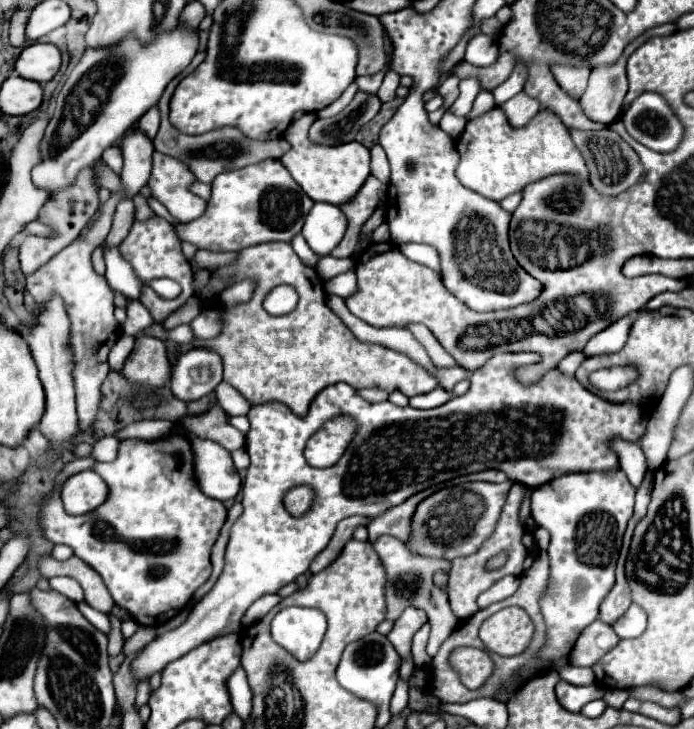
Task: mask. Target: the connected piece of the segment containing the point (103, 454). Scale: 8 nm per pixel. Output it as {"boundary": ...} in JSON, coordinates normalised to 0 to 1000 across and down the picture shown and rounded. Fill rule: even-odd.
{"boundary":[[[150,598],[150,601],[144,601],[144,604],[138,604],[138,606],[133,609],[133,623],[130,623],[130,628],[159,634],[161,628],[167,628],[167,612],[170,612],[170,601],[164,601],[164,598]]]}

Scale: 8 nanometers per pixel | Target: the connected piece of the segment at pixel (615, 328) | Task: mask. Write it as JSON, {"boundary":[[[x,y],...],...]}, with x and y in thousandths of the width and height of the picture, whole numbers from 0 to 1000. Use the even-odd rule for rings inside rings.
{"boundary":[[[899,433],[893,436],[890,442],[885,442],[882,447],[876,447],[873,453],[862,455],[844,475],[841,475],[841,486],[844,491],[853,491],[853,488],[862,488],[862,486],[882,486],[882,483],[890,483],[899,469],[902,469],[902,461],[905,461],[905,450],[911,444],[911,436],[914,433]]]}

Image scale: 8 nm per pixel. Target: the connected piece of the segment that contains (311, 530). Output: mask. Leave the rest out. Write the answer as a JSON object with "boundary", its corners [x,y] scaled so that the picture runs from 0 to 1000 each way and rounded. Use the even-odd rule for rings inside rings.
{"boundary":[[[715,486],[700,497],[700,502],[695,502],[677,516],[680,527],[669,543],[651,543],[643,554],[622,562],[599,562],[591,557],[576,560],[562,551],[533,554],[524,546],[519,546],[513,535],[501,527],[481,527],[464,535],[452,546],[452,551],[447,551],[447,562],[441,571],[424,568],[406,551],[366,554],[357,565],[360,590],[354,595],[354,617],[360,623],[360,642],[349,669],[352,702],[331,727],[331,743],[326,752],[326,776],[308,807],[277,834],[271,848],[256,861],[225,872],[190,905],[187,922],[193,927],[193,936],[202,938],[216,927],[231,925],[236,914],[242,914],[248,905],[262,903],[262,897],[274,894],[280,886],[288,886],[291,881],[300,881],[303,875],[343,867],[349,859],[349,845],[360,834],[360,829],[380,815],[401,812],[406,804],[418,801],[427,790],[438,787],[447,771],[452,768],[452,763],[470,752],[470,746],[476,743],[484,727],[484,719],[493,711],[501,708],[542,711],[545,705],[556,702],[562,694],[579,691],[585,683],[591,683],[605,672],[700,642],[723,645],[732,650],[738,661],[749,661],[764,669],[775,669],[784,661],[793,661],[821,647],[888,642],[890,631],[876,617],[876,601],[896,598],[899,604],[911,604],[911,606],[922,604],[934,571],[916,554],[879,554],[862,546],[859,540],[847,538],[827,516],[813,514],[801,505],[790,510],[772,525],[772,529],[746,527],[738,508],[752,499],[767,499],[775,494],[778,488],[769,486]],[[487,568],[504,568],[507,573],[516,576],[519,587],[513,593],[513,601],[504,606],[501,617],[481,639],[452,642],[438,631],[441,604],[452,590],[464,584],[470,573],[481,573]],[[424,667],[447,667],[452,672],[452,689],[447,700],[429,711],[421,708],[409,694],[409,680]]]}

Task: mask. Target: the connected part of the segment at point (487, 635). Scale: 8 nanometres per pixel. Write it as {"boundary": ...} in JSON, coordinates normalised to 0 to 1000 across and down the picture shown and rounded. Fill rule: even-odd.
{"boundary":[[[738,831],[697,850],[689,871],[703,893],[735,901],[749,897],[761,886],[767,867],[769,859],[761,842],[752,834]]]}

